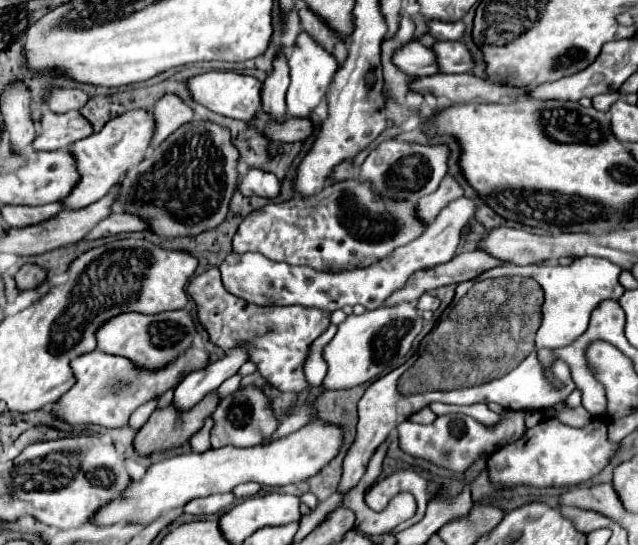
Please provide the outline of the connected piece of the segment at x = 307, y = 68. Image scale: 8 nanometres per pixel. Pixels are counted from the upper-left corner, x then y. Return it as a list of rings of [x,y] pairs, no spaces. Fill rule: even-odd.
[[[299,34],[297,44],[293,46],[289,54],[289,68],[291,68],[291,86],[287,90],[287,114],[291,118],[309,118],[309,114],[315,110],[315,106],[325,98],[325,92],[333,80],[335,70],[335,60],[321,50],[321,46],[315,46],[307,34]]]

